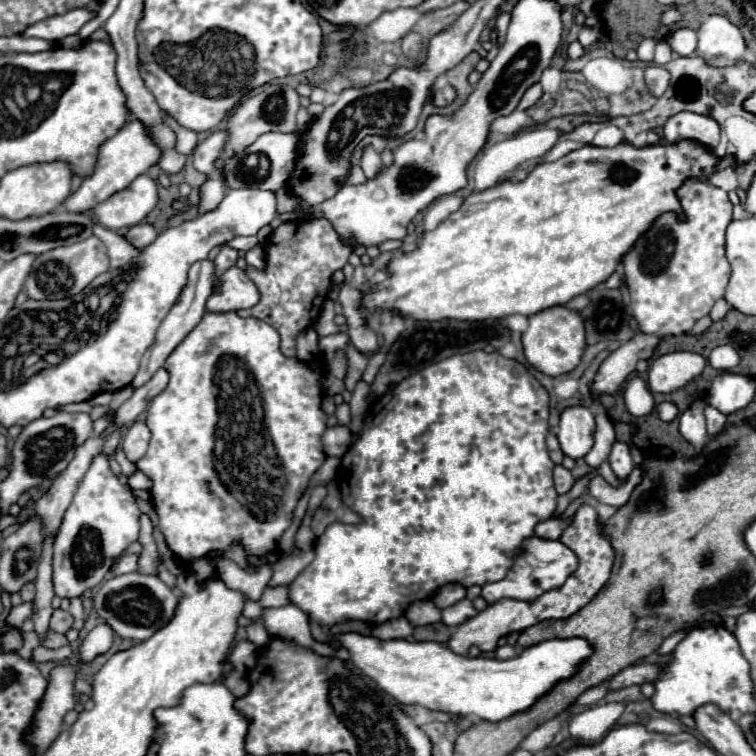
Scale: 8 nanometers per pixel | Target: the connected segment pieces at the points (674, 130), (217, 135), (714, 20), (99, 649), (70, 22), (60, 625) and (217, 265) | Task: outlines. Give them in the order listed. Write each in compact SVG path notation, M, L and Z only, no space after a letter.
M680 112L668 118L668 122L664 124L664 138L666 142L680 142L684 138L690 138L714 150L720 140L720 126L706 114Z
M218 130L218 132L212 132L206 140L202 140L196 150L192 152L192 164L198 172L204 172L204 174L210 174L212 168L214 168L214 160L220 156L222 152L222 146L226 142L226 132Z
M708 16L698 28L696 52L708 66L734 66L744 58L746 42L726 16Z
M100 624L96 626L82 642L82 660L84 662L90 662L92 658L96 658L98 654L106 652L110 646L112 646L112 638L114 638L114 632L108 624Z
M76 8L76 10L70 10L62 16L50 16L42 22L36 22L34 26L28 26L22 34L24 36L34 36L34 38L44 38L44 40L50 40L50 42L58 42L66 36L72 36L72 34L78 34L78 30L90 22L92 18L96 18L98 12L94 10L88 10L88 8Z
M54 610L52 618L50 618L50 628L58 634L66 634L68 630L72 630L72 616L70 612L64 612L64 610Z
M222 246L220 254L214 260L214 290L216 290L216 286L220 286L220 274L224 274L224 270L228 270L228 266L236 266L236 262L238 262L238 252L228 246Z

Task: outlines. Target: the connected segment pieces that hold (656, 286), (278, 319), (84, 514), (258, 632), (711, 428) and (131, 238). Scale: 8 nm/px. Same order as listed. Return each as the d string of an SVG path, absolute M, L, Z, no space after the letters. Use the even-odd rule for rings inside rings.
M686 180L676 194L682 202L686 222L680 222L674 214L662 214L622 260L630 290L630 308L640 324L640 332L646 334L678 336L690 332L702 316L708 316L714 302L724 296L730 278L730 264L724 256L724 234L732 222L732 202L728 194L706 180Z
M324 218L280 224L266 246L266 268L262 272L254 268L246 270L248 278L258 286L262 298L256 306L240 310L238 314L244 318L254 316L274 326L282 338L282 352L286 356L296 356L296 334L316 324L320 308L332 288L332 274L344 268L350 254L352 248L340 240L334 226Z
M98 454L68 506L60 532L56 536L54 554L54 588L60 598L76 598L94 590L108 574L114 560L132 544L138 542L140 508L128 486L110 470L108 456Z
M260 618L256 620L256 624L248 626L246 630L248 630L248 640L250 640L252 644L256 644L256 646L260 646L260 648L268 646L268 642L270 642L270 634L266 632L266 628L264 628L264 624L262 624Z
M706 406L704 416L706 416L706 422L708 422L708 436L716 436L716 434L720 434L720 430L724 428L726 416L724 416L720 410L712 408L712 406Z
M142 222L142 224L132 226L132 228L126 232L124 238L126 238L132 246L136 246L136 248L146 248L148 244L152 244L152 242L156 240L156 234L158 234L158 230L156 230L152 224Z

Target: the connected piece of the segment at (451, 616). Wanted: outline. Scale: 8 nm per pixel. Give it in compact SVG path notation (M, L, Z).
M464 598L464 600L448 606L448 610L442 610L442 622L444 622L446 626L460 626L460 624L464 624L468 618L474 618L476 614L478 614L478 612L476 612L476 608L472 606L472 602L470 602L468 598Z

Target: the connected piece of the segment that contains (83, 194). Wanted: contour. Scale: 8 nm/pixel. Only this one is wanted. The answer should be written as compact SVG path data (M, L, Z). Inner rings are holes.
M132 120L116 136L112 136L110 140L106 140L100 146L98 164L96 164L94 174L82 182L78 192L74 192L72 196L66 198L66 208L70 212L92 210L96 204L104 202L112 194L128 188L138 176L146 174L152 166L156 166L160 162L162 154L164 154L164 150L160 150L160 146L156 146L156 142L150 138L150 128L144 126L144 122L140 122L140 120Z

